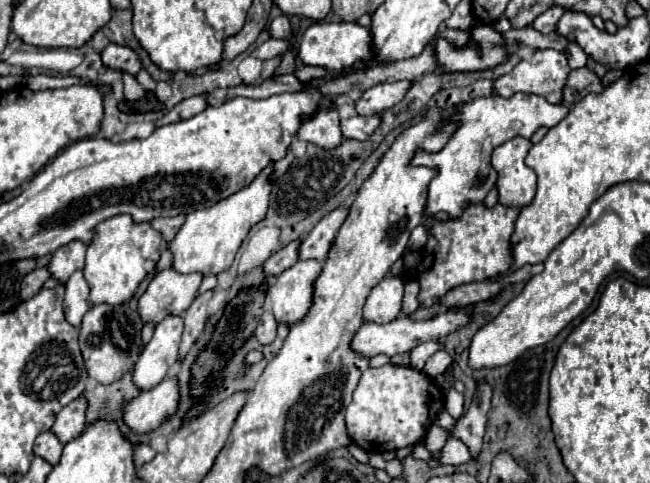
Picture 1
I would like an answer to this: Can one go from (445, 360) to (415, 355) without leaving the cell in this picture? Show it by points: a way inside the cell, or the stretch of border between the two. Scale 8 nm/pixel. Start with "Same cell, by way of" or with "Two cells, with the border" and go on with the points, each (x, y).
Two cells, with the border (423, 371), (426, 360), (428, 360), (428, 358), (430, 358), (432, 354), (435, 354), (440, 350), (445, 350)

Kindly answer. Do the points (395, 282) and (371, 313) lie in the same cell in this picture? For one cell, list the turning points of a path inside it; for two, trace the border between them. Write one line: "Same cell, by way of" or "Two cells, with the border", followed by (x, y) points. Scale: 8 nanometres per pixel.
Same cell, by way of (371, 307)

